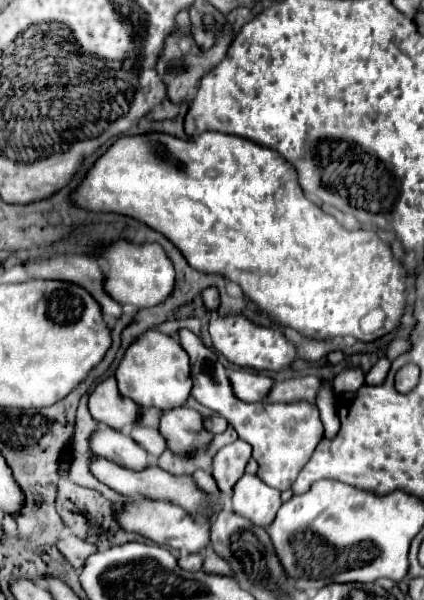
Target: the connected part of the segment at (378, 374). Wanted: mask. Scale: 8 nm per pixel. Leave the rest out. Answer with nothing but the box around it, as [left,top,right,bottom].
[365,359,391,385]

